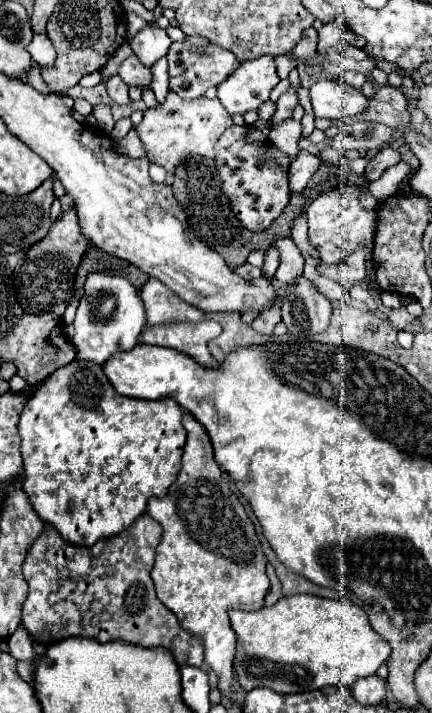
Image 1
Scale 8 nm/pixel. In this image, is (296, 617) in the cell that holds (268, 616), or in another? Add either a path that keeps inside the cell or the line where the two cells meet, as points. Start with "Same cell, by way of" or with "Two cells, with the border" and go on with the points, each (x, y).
Same cell, by way of (292, 623)

